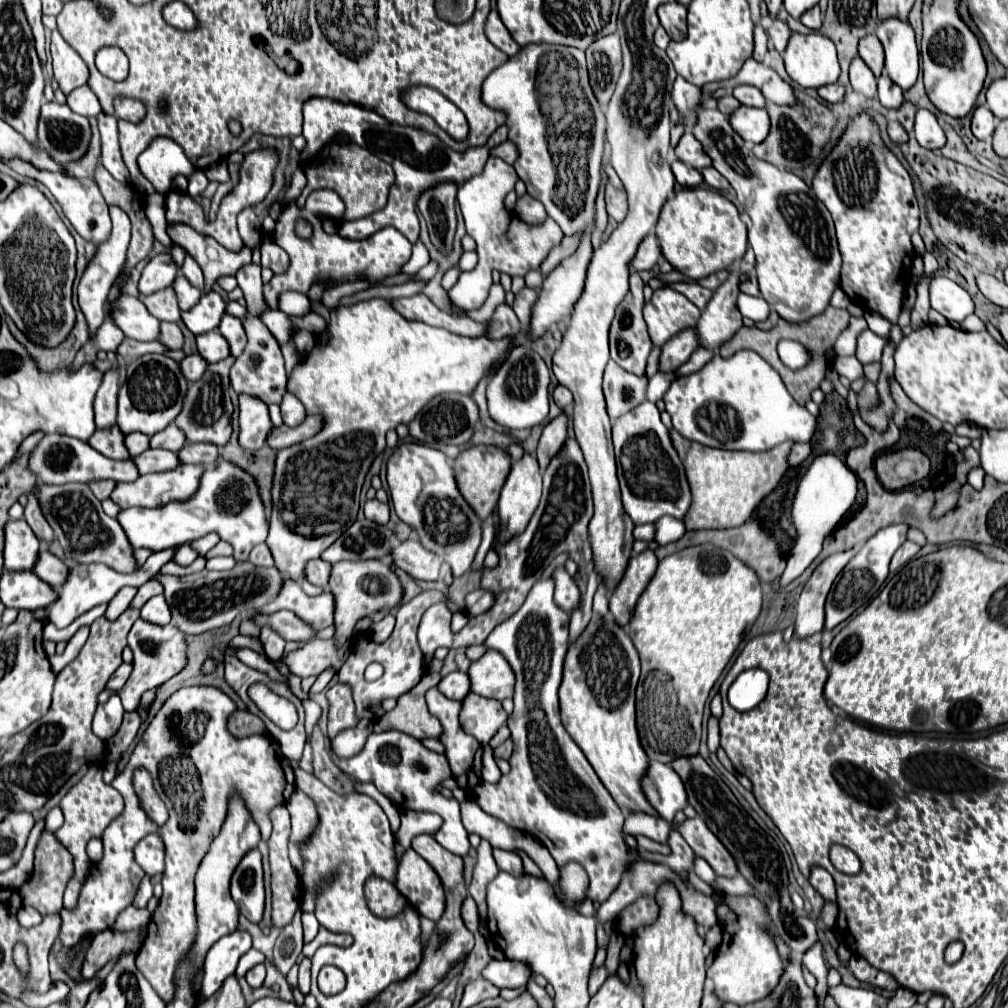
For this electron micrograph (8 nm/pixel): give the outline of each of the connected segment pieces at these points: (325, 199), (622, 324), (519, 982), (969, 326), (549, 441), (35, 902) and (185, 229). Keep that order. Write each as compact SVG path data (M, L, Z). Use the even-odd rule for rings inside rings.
M320 189L312 192L306 200L304 210L298 210L296 204L288 204L278 222L276 222L276 230L274 230L274 242L278 246L282 246L288 256L290 256L290 264L284 272L284 276L274 276L266 286L264 286L264 294L266 294L266 302L268 306L274 310L278 308L278 294L284 290L296 290L296 292L308 292L310 284L316 280L356 280L356 278L364 278L368 282L374 280L382 280L386 276L394 276L400 272L400 266L404 266L410 260L410 252L412 252L412 244L406 242L406 238L394 230L392 226L386 226L378 232L374 232L370 238L364 240L348 240L342 238L338 234L326 234L322 230L322 220L318 218L320 214L328 214L334 218L342 218L344 214L345 205L339 195L330 189ZM321 209L326 209L326 212L321 212ZM300 214L304 214L304 220L312 226L312 238L300 238L296 234L296 220L302 218Z
M632 272L630 274L630 292L616 308L616 316L614 316L614 322L610 328L610 358L618 366L622 366L624 370L628 370L636 376L646 376L646 360L652 350L652 340L650 340L648 328L646 328L646 322L642 318L642 306L644 306L642 288L644 288L642 278L636 272Z
M490 960L482 970L482 978L498 988L524 988L526 978L530 976L532 974L526 970L526 966L514 960L502 960L502 962Z
M972 314L970 318L966 318L966 320L960 324L960 328L966 330L966 332L984 332L984 330L986 330L986 324L984 324L976 314Z
M564 412L560 416L556 416L554 420L550 420L548 426L544 428L542 438L538 442L538 450L536 450L536 456L538 456L542 472L546 470L550 458L554 454L558 454L558 450L564 446L564 442L566 442L566 428L568 428L568 418L566 418Z
M44 830L40 834L40 840L34 850L34 874L28 882L24 882L18 888L22 904L36 908L40 914L60 912L62 910L62 894L66 888L66 882L70 880L70 874L74 874L74 866L72 866L72 858L70 858L68 850L58 842L54 832Z
M184 224L168 226L168 234L200 264L204 272L204 294L212 290L216 278L224 274L234 276L252 258L252 252L246 246L240 252L230 252L224 246L220 246L212 236L202 236Z

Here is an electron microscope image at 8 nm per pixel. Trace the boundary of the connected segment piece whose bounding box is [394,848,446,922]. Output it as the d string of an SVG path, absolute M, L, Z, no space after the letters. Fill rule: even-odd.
M412 848L404 852L398 864L394 886L422 916L434 922L442 916L446 896L442 884L438 882L438 874L434 874L430 864Z

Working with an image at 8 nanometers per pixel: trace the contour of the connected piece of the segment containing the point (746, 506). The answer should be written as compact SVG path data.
M670 430L670 440L684 464L692 492L692 504L686 518L682 520L686 530L734 528L744 524L760 500L768 496L782 480L784 472L788 470L786 454L792 446L792 442L784 442L768 452L726 452L690 442L676 430Z

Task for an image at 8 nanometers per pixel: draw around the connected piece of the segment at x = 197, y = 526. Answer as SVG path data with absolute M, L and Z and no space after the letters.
M220 460L216 468L206 468L206 474L202 474L202 486L198 488L198 494L190 498L190 502L170 502L170 506L154 510L126 508L120 510L116 520L120 522L132 548L148 548L152 552L160 552L188 540L198 540L208 532L216 532L234 548L236 560L248 560L250 550L256 544L264 542L268 534L264 506L252 476L226 460Z

